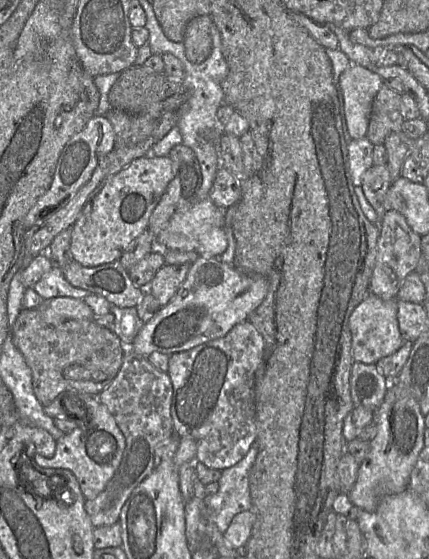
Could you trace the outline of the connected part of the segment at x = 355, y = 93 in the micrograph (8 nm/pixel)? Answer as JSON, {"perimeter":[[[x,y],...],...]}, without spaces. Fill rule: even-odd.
{"perimeter":[[[351,64],[341,74],[344,115],[351,139],[367,135],[372,104],[383,83],[380,75],[359,64]]]}

